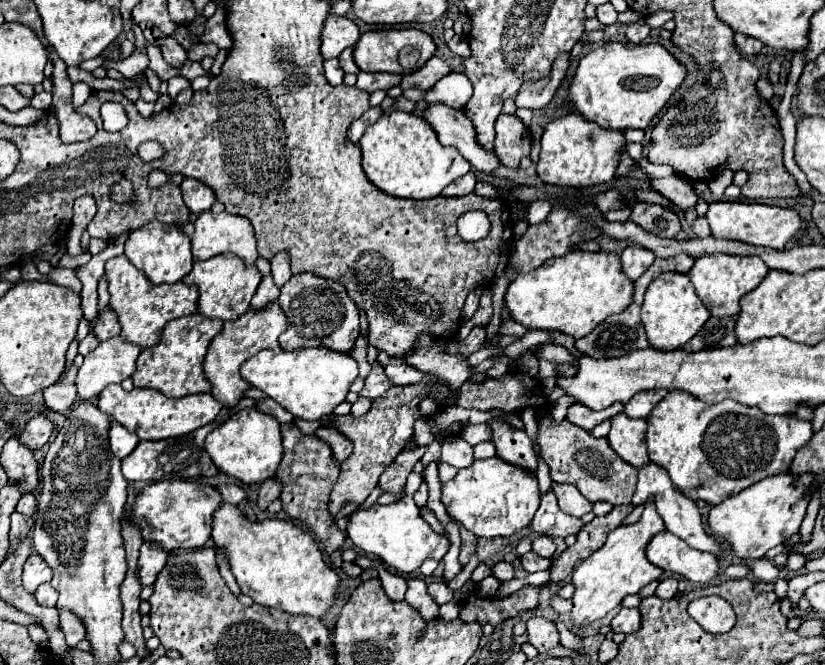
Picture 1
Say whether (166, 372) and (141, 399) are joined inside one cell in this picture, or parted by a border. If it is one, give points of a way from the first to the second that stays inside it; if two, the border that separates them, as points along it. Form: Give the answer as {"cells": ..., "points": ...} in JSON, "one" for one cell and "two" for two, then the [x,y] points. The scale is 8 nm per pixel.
{"cells":"two","points":[[134,387],[144,389],[155,389],[159,392],[162,392],[165,396],[171,398],[184,398],[185,396],[191,394],[210,393]]}

